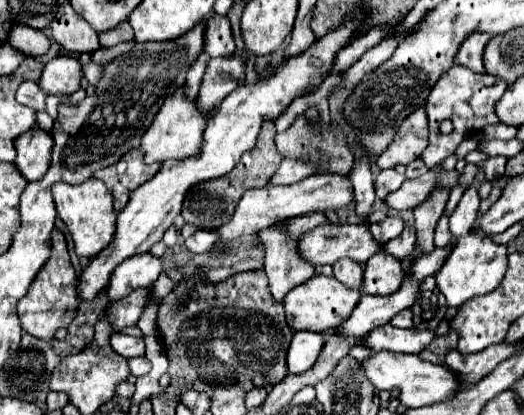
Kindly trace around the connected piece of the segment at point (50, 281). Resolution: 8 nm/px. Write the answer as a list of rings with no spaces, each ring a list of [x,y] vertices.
[[[59,229],[53,231],[53,249],[49,261],[43,265],[43,269],[37,273],[35,281],[31,283],[27,295],[19,301],[17,311],[21,319],[23,331],[37,339],[51,341],[55,331],[61,327],[69,327],[73,317],[79,311],[79,295],[77,295],[77,283],[79,277],[71,265],[69,251],[67,251],[67,241]]]

